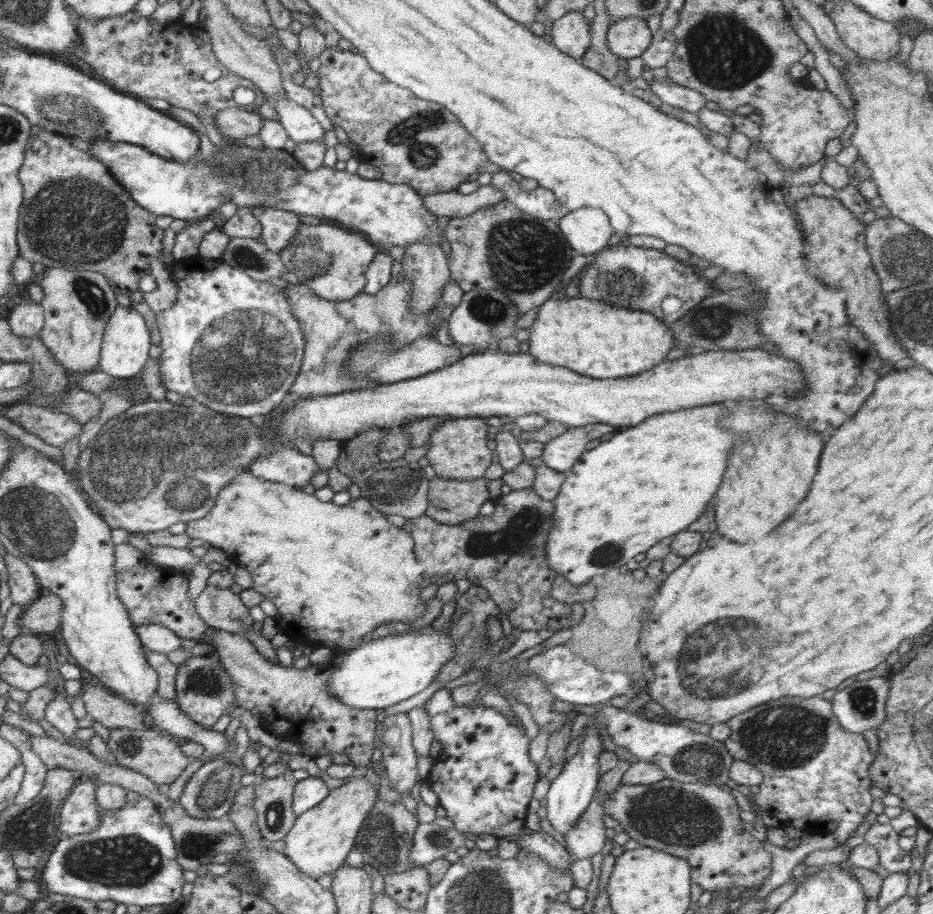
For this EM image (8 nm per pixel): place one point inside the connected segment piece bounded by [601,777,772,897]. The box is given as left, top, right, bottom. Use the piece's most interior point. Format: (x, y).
(700, 823)

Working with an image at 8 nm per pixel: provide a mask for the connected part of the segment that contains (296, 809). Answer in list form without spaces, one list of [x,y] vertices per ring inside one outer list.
[[[310,775],[304,780],[297,781],[294,788],[294,800],[292,800],[293,812],[297,818],[320,804],[330,790],[320,777]]]

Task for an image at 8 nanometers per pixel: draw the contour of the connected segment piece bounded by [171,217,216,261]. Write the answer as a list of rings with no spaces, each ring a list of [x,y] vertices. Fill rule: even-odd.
[[[209,217],[203,218],[201,221],[198,220],[197,223],[193,223],[188,228],[185,227],[180,234],[175,236],[175,246],[171,258],[178,261],[198,255],[203,237],[208,232],[215,230],[215,223]]]

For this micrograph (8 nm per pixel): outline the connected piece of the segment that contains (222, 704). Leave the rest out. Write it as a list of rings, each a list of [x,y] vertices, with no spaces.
[[[216,652],[190,656],[184,664],[178,665],[175,690],[179,710],[206,729],[211,729],[221,716],[229,715],[233,711],[229,705],[236,702],[235,683],[220,663]]]

